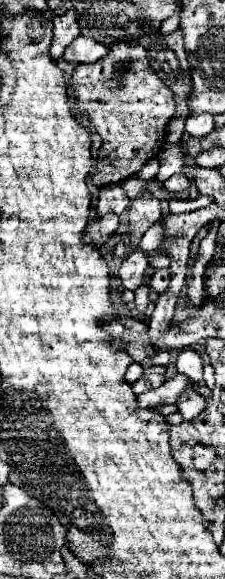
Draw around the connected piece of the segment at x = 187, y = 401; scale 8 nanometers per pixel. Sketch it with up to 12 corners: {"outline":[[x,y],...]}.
{"outline":[[186,391],[176,405],[182,419],[194,419],[206,407],[200,393]]}

